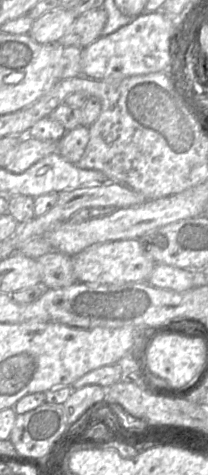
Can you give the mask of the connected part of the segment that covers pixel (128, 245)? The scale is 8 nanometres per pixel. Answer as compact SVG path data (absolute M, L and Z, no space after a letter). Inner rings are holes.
M138 239L95 244L71 258L77 282L86 284L124 284L147 281L156 265L143 251Z

